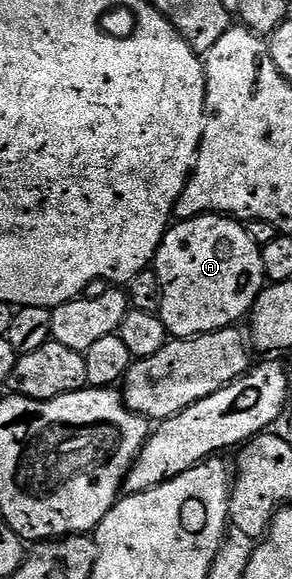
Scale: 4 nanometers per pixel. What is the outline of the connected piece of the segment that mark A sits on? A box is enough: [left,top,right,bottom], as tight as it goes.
[154,214,266,339]

